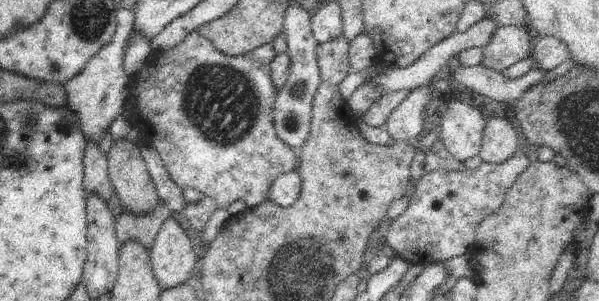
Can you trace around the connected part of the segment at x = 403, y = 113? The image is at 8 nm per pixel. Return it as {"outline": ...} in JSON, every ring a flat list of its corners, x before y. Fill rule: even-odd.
{"outline":[[428,83,410,91,410,94,390,113,384,128,393,141,416,142,423,136,422,116,426,112,425,106,436,94,432,87,432,83]]}

